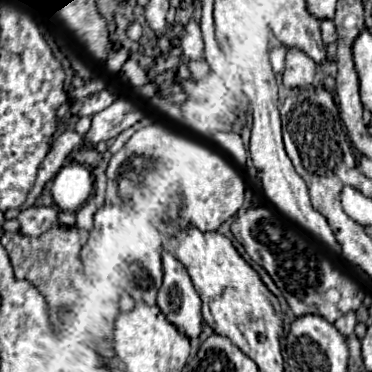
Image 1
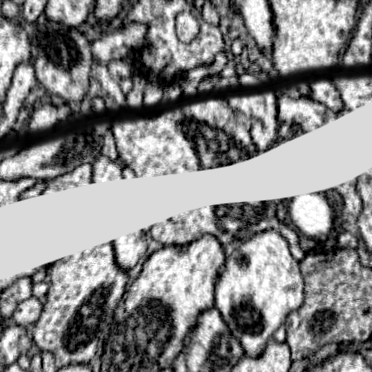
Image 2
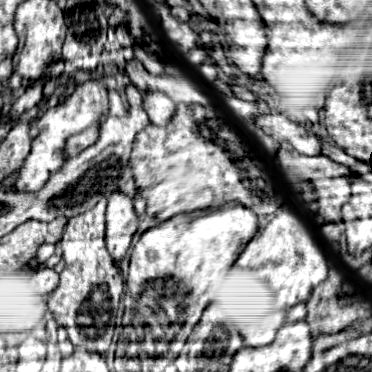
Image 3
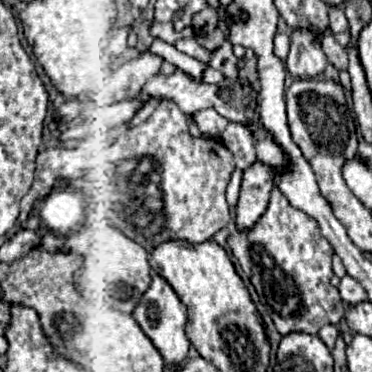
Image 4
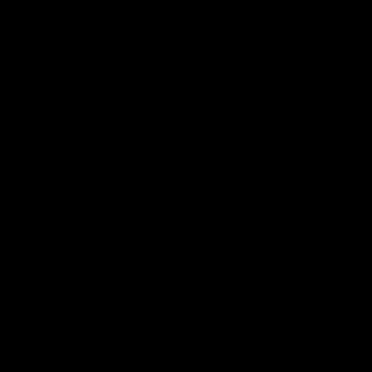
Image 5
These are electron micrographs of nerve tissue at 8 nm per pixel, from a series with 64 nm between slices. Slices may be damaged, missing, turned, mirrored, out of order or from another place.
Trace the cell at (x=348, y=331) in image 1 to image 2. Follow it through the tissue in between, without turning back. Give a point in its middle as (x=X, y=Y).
(x=47, y=361)

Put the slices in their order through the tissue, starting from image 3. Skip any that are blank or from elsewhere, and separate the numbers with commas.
3, 2, 4, 1

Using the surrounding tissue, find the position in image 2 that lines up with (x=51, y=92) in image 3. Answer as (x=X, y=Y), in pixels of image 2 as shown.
(x=26, y=117)

